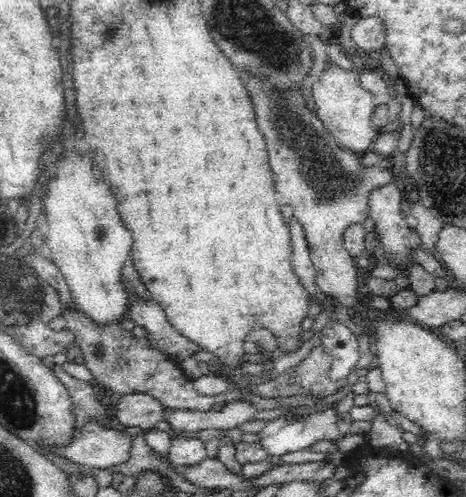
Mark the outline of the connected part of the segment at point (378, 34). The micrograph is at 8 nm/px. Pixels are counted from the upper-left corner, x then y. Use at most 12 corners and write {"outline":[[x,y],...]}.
{"outline":[[380,17],[359,19],[350,35],[361,51],[385,51]]}

